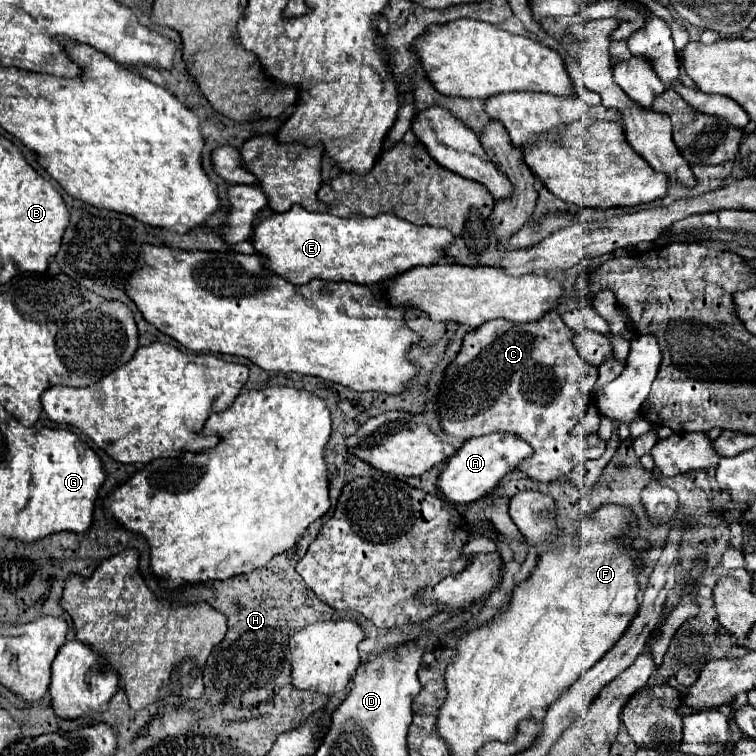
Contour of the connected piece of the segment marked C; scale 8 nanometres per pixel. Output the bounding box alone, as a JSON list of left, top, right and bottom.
[437,318,605,482]

